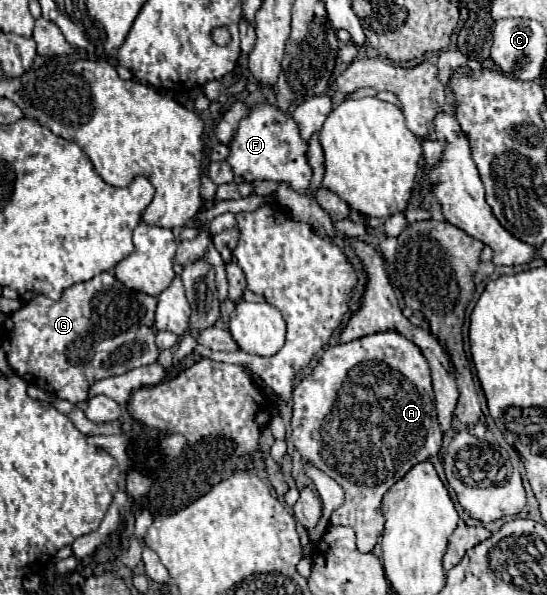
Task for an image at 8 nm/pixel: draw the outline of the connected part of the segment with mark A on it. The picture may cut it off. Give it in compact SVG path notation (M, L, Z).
M378 331L346 345L334 345L326 349L312 369L292 391L292 439L302 459L316 465L346 493L346 501L334 511L330 519L334 525L352 527L356 533L356 547L360 553L372 553L378 537L384 529L382 497L398 483L414 465L430 461L438 455L442 445L442 433L436 421L434 391L430 367L422 351L398 331Z

